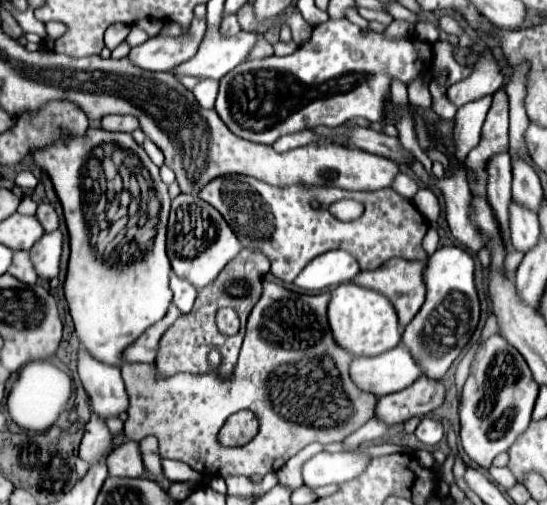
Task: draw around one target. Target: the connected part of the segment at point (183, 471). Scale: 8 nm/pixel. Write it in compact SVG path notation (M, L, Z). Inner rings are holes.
M164 459L162 461L162 467L164 467L164 475L166 479L170 481L200 481L200 473L194 471L190 465L182 463L182 461L170 461L170 459Z

